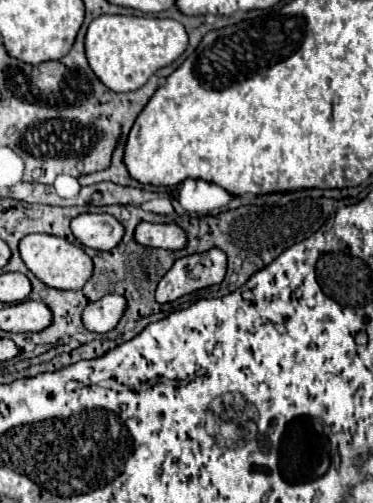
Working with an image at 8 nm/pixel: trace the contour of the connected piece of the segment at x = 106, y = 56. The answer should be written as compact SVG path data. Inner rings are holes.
M97 16L85 36L85 52L91 70L113 92L131 92L141 88L149 76L171 64L187 48L187 32L181 22L171 18L145 16Z

